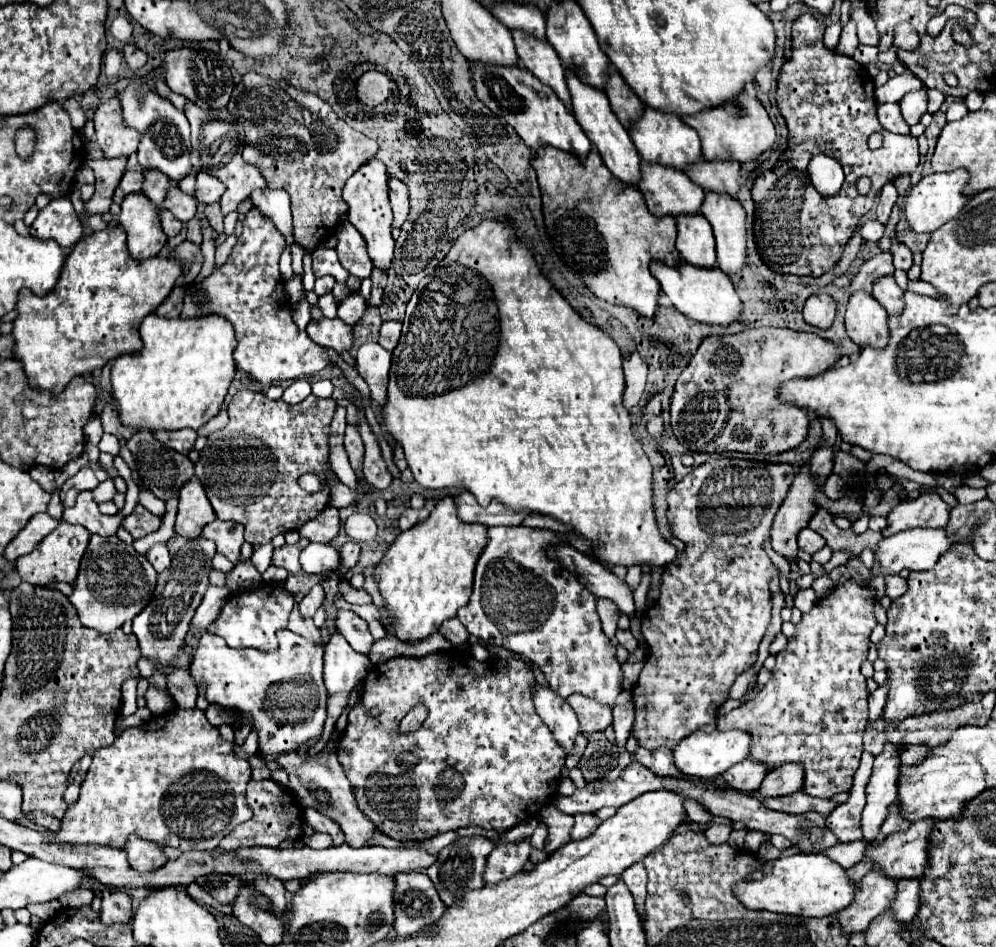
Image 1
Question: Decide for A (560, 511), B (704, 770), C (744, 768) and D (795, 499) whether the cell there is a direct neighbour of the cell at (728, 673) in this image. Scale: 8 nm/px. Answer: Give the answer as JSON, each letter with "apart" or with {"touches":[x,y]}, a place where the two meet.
{"A":{"touches":[671,562]},"B":{"touches":[693,732]},"C":"apart","D":{"touches":[782,502]}}

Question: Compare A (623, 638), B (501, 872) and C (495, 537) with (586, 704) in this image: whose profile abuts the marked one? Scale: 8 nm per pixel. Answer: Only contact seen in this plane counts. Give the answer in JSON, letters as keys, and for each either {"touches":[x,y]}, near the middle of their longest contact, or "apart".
{"A":"apart","B":"apart","C":{"touches":[590,698]}}

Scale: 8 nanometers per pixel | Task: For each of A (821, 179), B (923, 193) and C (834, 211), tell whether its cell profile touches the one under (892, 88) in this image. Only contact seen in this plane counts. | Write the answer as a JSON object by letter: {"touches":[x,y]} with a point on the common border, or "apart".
{"A":"apart","B":"apart","C":{"touches":[874,96]}}

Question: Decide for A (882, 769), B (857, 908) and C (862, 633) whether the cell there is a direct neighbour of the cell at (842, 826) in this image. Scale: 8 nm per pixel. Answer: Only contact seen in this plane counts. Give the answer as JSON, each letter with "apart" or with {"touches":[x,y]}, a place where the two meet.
{"A":{"touches":[865,799]},"B":"apart","C":{"touches":[852,779]}}

